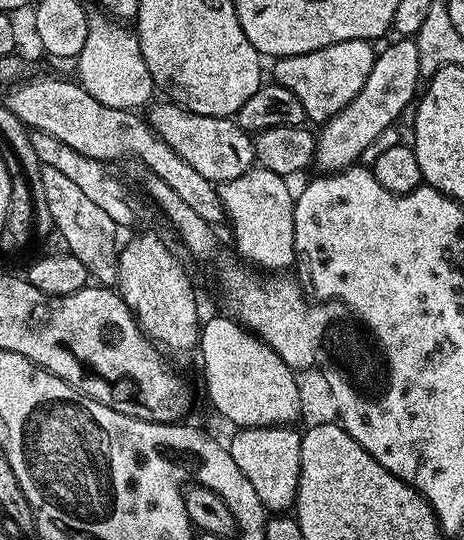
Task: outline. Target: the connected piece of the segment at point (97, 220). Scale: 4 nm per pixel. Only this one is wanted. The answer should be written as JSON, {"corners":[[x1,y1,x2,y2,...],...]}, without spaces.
{"corners":[[42,166,40,177,47,206,51,209,51,218,55,227,68,240,70,255,79,257,79,261,83,261,83,265,89,270,90,276,98,284,116,284,117,257,119,254,118,225,107,213,99,209,98,205,95,205,66,174,59,173,58,169]]}

